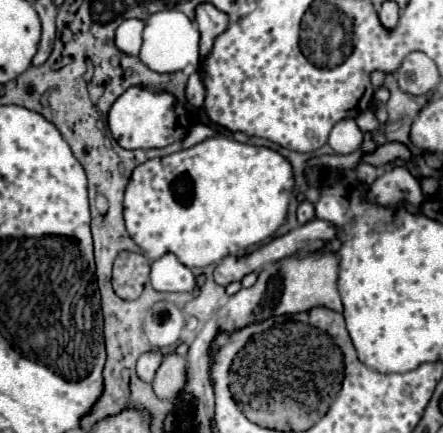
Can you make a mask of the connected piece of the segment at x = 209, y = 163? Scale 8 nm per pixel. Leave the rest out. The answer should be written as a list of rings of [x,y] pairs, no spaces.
[[[215,136],[215,138],[207,138],[199,144],[195,144],[193,148],[187,148],[187,150],[181,150],[181,152],[175,152],[171,156],[165,156],[165,158],[155,158],[155,160],[147,160],[145,164],[137,166],[131,174],[131,180],[127,184],[127,190],[125,190],[125,224],[127,224],[127,230],[131,234],[131,238],[135,240],[135,244],[139,248],[145,250],[145,254],[151,258],[151,260],[157,260],[161,258],[165,252],[171,252],[179,258],[181,264],[185,264],[187,268],[195,268],[195,266],[209,266],[209,264],[217,264],[219,260],[223,260],[227,254],[237,254],[239,250],[245,250],[253,244],[259,244],[263,242],[265,238],[273,236],[277,232],[279,226],[283,226],[287,222],[287,210],[289,210],[289,192],[293,190],[295,186],[295,180],[293,180],[293,166],[289,164],[289,160],[279,154],[277,150],[271,150],[267,146],[251,146],[251,144],[241,144],[237,140],[231,140],[231,138],[225,138],[225,136]]]

